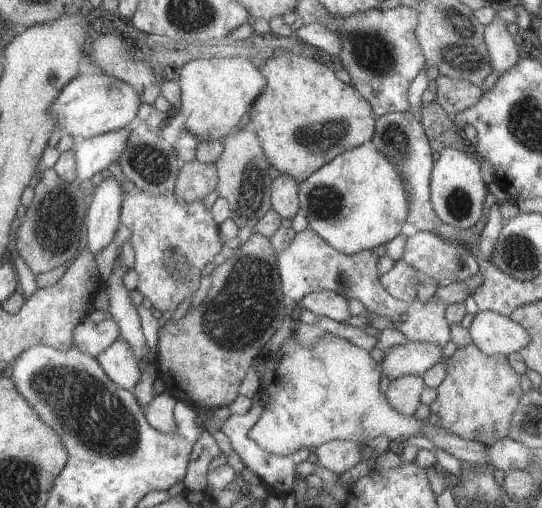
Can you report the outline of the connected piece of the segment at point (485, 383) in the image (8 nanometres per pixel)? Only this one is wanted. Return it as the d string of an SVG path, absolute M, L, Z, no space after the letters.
M460 324L451 325L451 342L458 348L447 359L447 373L444 381L436 388L437 397L430 403L432 418L448 433L458 435L467 441L478 441L490 446L508 436L512 413L524 395L520 376L504 355L485 355L470 339L468 329Z

